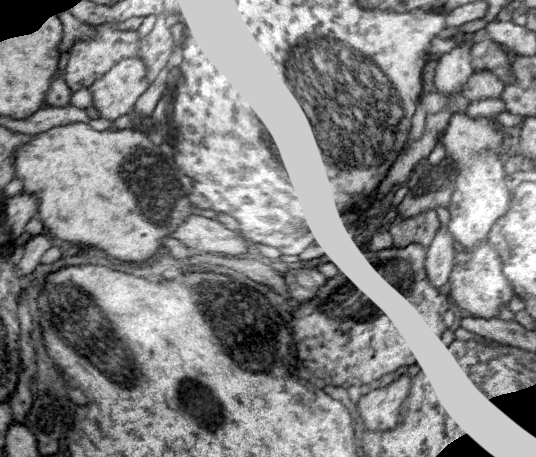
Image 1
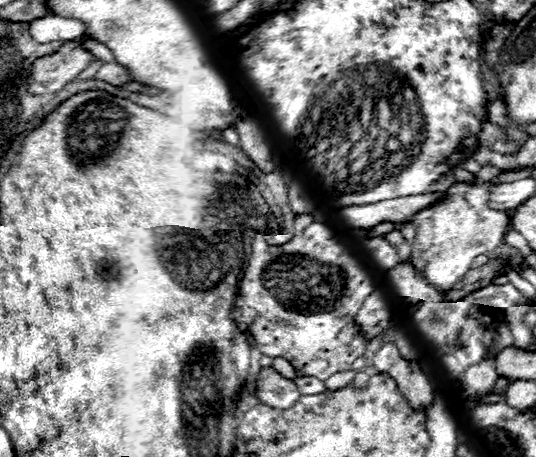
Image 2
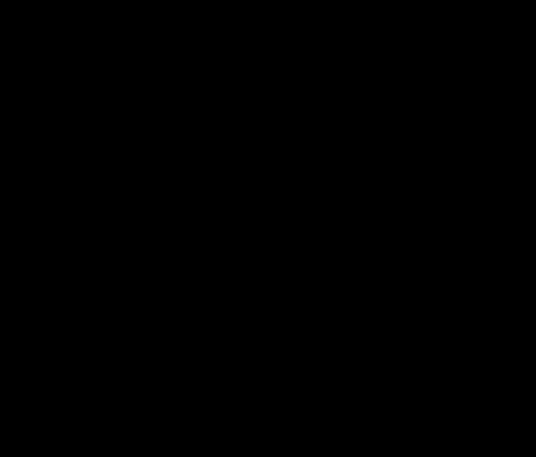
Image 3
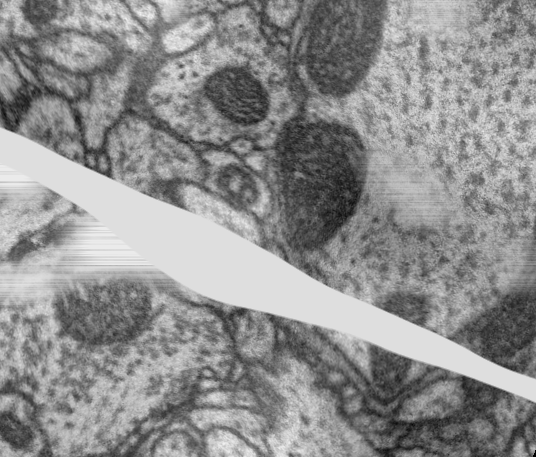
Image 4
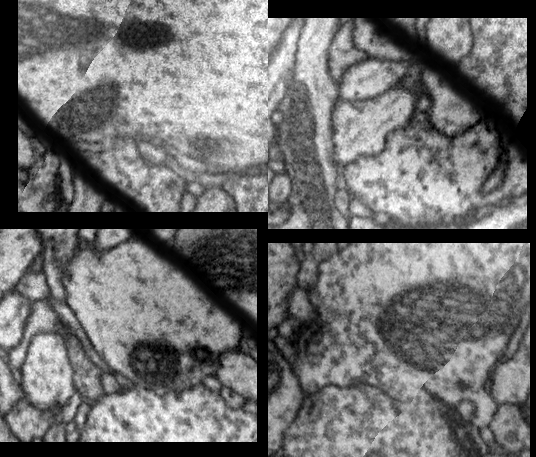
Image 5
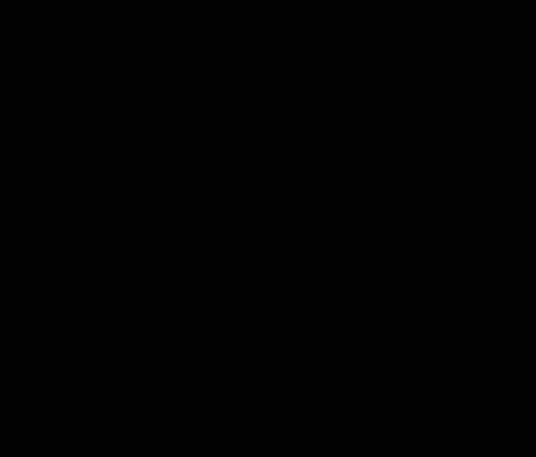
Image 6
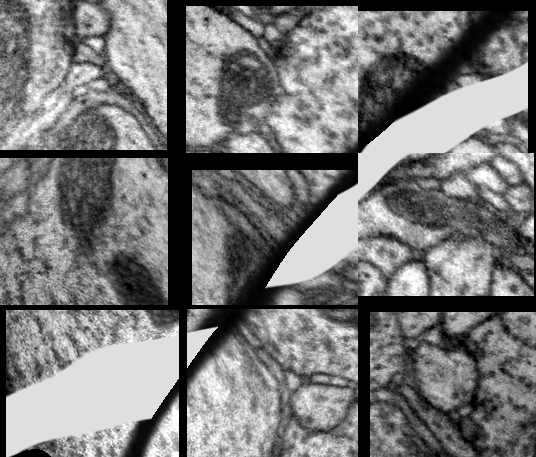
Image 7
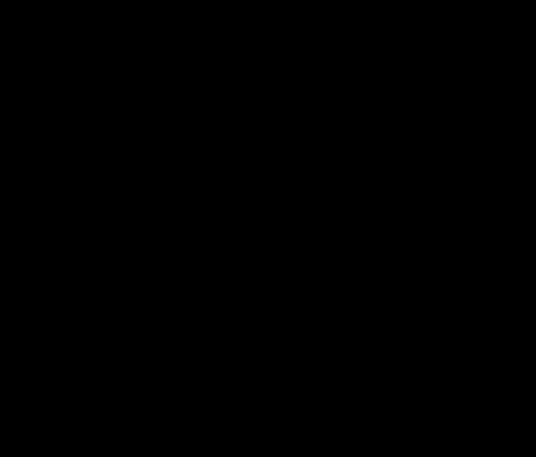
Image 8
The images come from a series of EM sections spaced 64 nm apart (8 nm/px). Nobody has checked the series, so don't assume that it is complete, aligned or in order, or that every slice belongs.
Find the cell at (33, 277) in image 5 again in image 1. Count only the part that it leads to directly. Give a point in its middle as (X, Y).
(59, 95)

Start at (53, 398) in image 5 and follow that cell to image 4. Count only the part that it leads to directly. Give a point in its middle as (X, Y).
(236, 456)

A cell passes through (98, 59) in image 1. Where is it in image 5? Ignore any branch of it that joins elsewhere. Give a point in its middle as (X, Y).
(6, 323)

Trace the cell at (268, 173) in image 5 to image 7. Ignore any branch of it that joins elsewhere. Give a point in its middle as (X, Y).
(485, 177)

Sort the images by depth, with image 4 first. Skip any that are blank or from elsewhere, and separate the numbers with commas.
4, 2, 1, 7, 5

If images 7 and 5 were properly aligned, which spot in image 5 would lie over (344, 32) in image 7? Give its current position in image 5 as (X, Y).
(370, 254)

